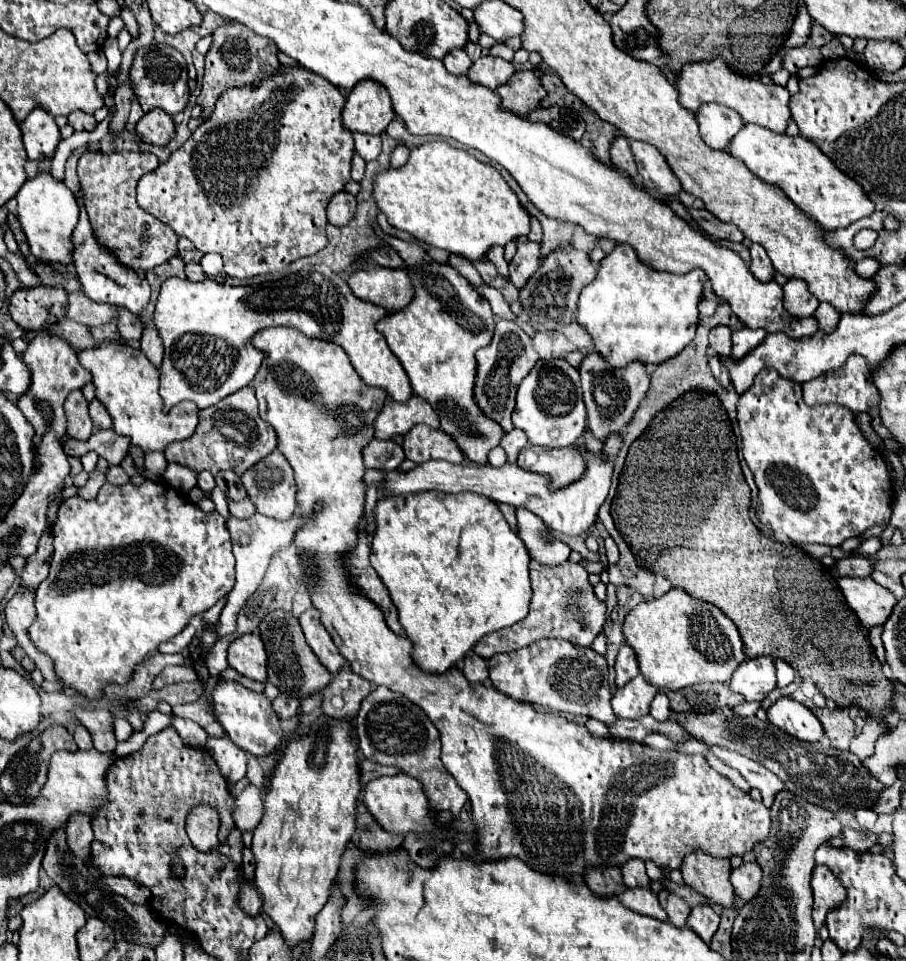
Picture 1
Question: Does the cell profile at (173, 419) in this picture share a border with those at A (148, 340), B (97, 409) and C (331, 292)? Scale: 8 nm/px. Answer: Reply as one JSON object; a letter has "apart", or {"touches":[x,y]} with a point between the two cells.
{"A":{"touches":[146,357]},"B":{"touches":[106,410]},"C":{"touches":[174,403]}}

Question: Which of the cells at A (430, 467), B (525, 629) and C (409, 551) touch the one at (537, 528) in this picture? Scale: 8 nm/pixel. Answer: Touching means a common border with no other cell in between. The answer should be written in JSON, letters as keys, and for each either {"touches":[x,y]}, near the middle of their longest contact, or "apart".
{"A":{"touches":[535,513]},"B":{"touches":[548,565]},"C":{"touches":[524,544]}}

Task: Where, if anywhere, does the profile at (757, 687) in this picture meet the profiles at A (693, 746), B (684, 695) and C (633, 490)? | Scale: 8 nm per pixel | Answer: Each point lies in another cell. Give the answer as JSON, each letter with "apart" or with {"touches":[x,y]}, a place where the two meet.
{"A":"apart","B":{"touches":[737,692]},"C":{"touches":[762,655]}}

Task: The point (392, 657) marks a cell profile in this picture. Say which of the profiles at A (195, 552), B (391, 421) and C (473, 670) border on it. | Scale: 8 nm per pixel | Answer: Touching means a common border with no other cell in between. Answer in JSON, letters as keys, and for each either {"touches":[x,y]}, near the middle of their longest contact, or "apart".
{"A":"apart","B":{"touches":[377,416]},"C":{"touches":[466,677]}}

